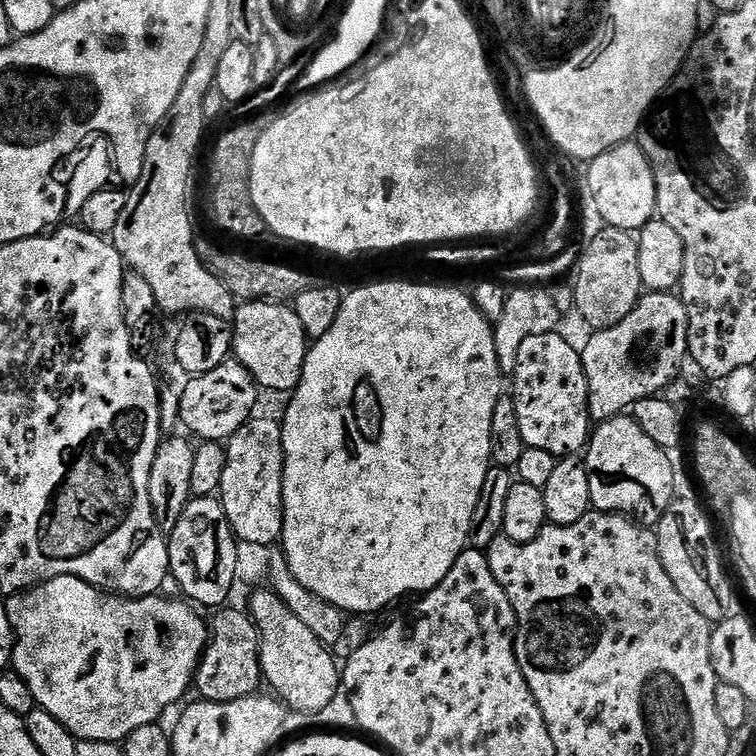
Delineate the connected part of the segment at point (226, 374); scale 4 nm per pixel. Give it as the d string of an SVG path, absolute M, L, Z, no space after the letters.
M229 358L224 361L223 364L219 364L217 368L214 370L210 370L210 374L202 374L201 376L193 376L191 379L187 381L188 385L185 386L184 392L181 391L179 393L180 397L180 418L179 423L181 425L189 428L190 431L193 432L194 435L197 436L197 441L200 442L227 442L229 438L233 434L235 434L238 429L241 428L244 424L248 423L249 420L253 419L254 413L252 412L256 408L256 392L258 393L258 385L255 380L253 380L252 376L248 373L248 371L242 367L241 364L235 358Z

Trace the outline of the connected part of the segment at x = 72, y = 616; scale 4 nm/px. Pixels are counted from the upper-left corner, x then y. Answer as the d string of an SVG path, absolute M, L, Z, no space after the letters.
M63 576L48 580L45 584L38 584L26 592L18 592L15 596L7 597L8 621L12 627L12 663L11 667L30 686L30 694L34 694L37 705L45 708L66 730L76 735L77 741L97 740L107 744L115 744L128 739L134 730L138 730L147 724L157 723L160 715L167 710L171 704L176 704L193 687L196 678L196 667L200 665L200 659L204 656L204 649L208 646L210 635L209 625L200 616L195 616L193 605L180 598L165 598L157 594L155 596L141 596L129 598L119 594L105 592L96 588L93 584L82 582L73 576Z

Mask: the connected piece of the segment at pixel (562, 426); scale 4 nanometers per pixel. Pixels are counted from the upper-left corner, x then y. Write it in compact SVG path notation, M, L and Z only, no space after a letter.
M533 331L532 336L526 338L526 342L522 342L521 348L518 349L518 362L510 373L513 388L511 391L514 393L518 410L518 430L522 430L525 448L546 450L546 454L557 458L572 458L587 449L590 439L588 383L584 363L580 357L581 352L574 350L574 346L570 346L570 342L566 342L566 338L562 338L559 331L540 331Z

